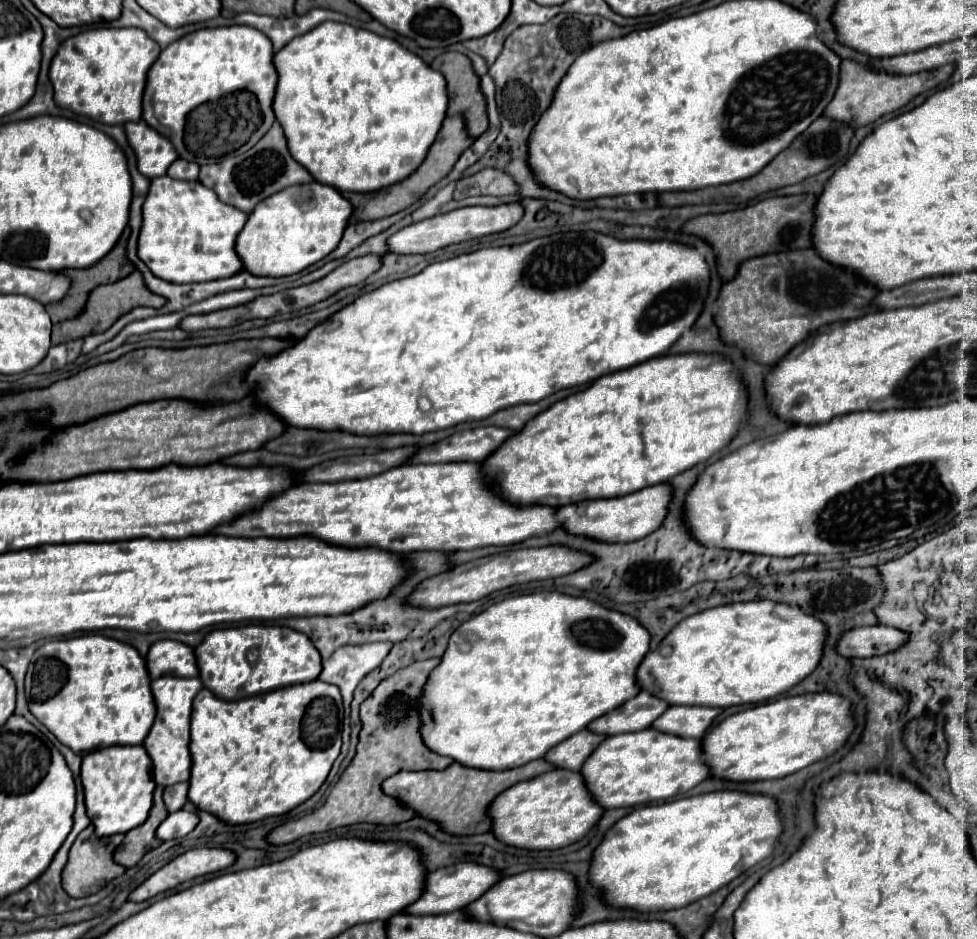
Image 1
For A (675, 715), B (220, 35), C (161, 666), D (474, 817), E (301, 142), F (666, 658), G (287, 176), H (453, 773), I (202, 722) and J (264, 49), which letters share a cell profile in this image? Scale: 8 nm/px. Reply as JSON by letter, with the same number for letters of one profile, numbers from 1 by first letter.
{"A":1,"B":2,"C":3,"D":4,"E":5,"F":6,"G":7,"H":4,"I":8,"J":2}

